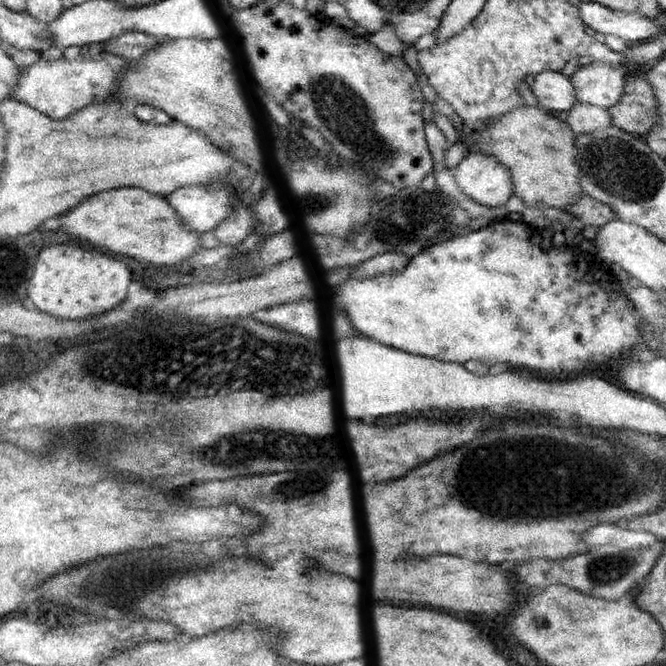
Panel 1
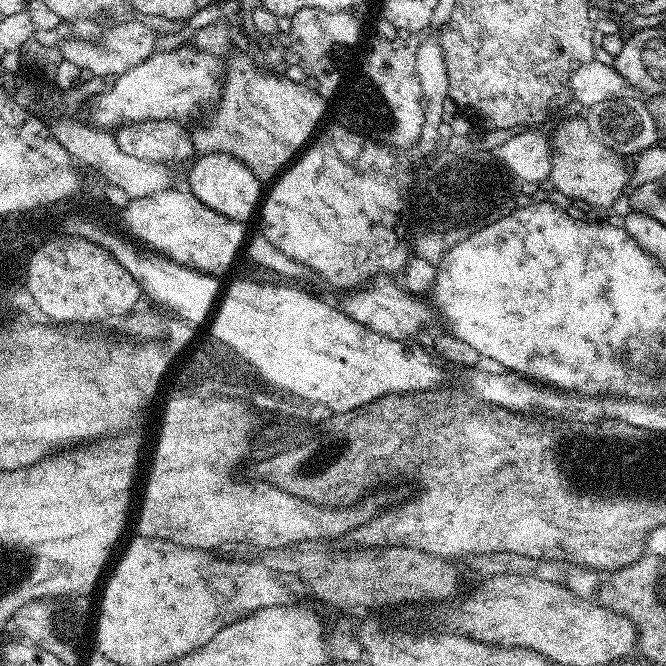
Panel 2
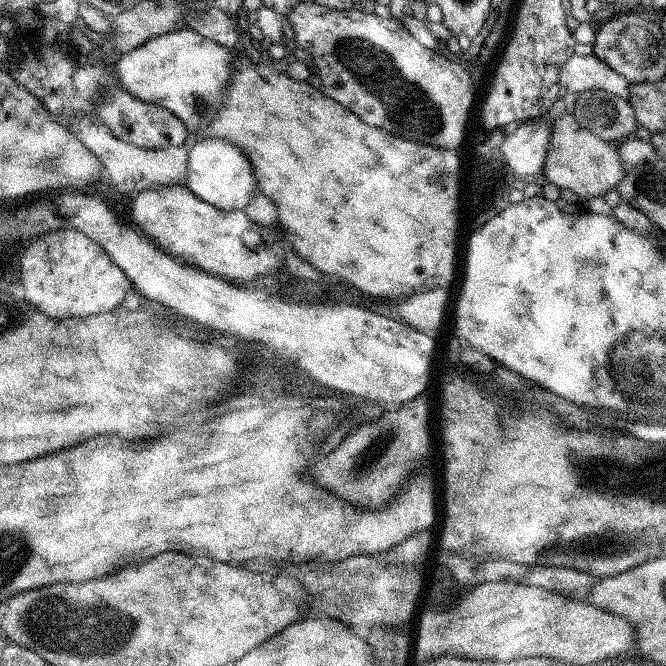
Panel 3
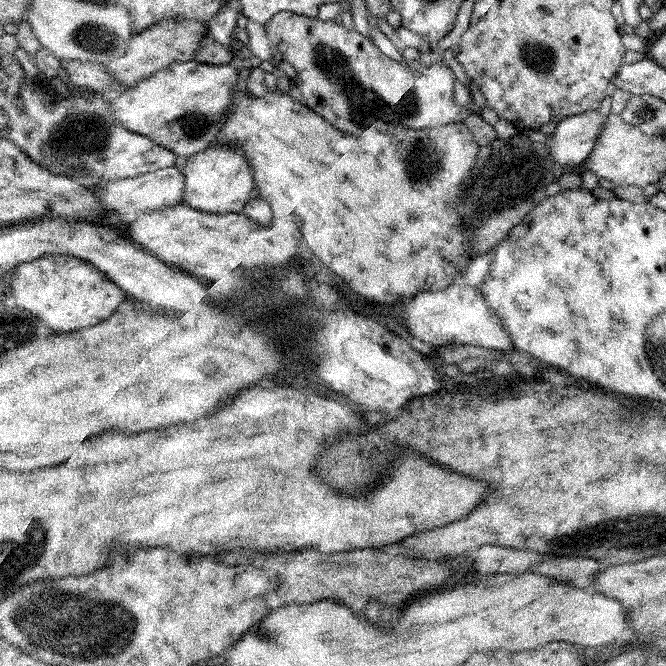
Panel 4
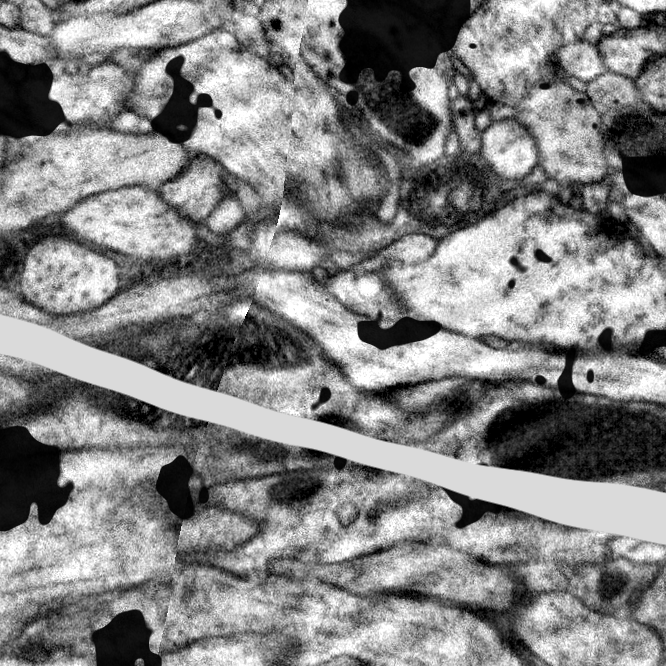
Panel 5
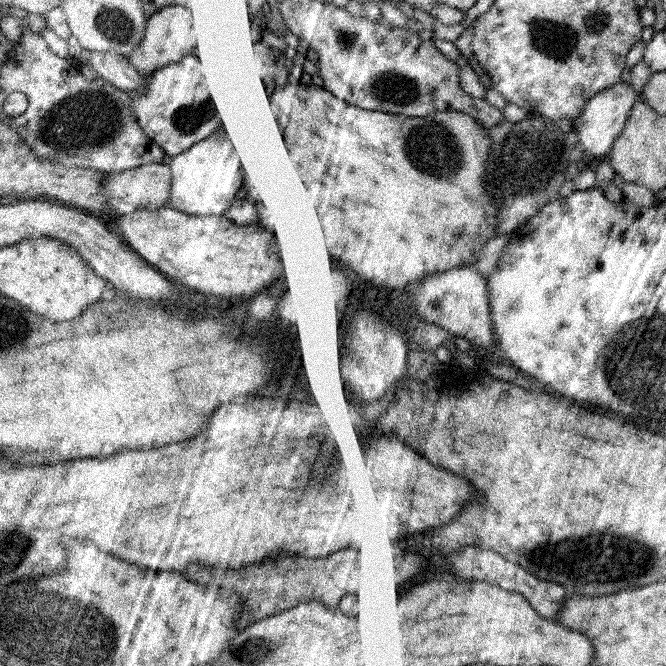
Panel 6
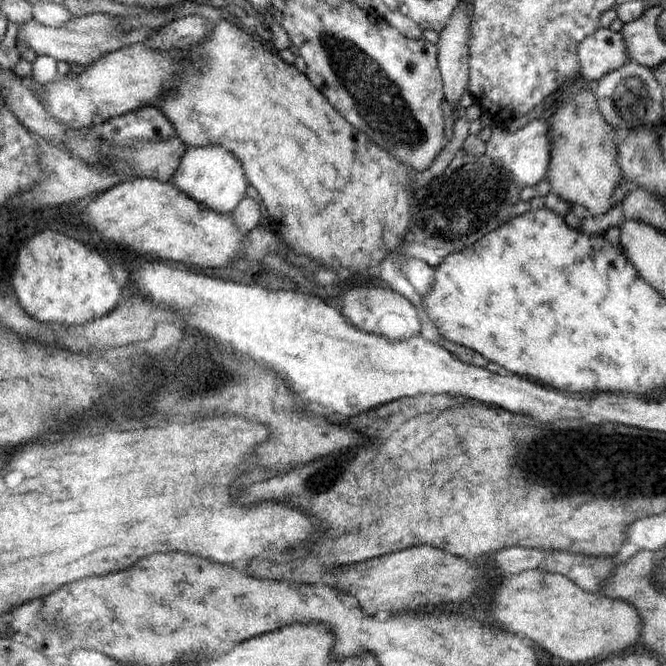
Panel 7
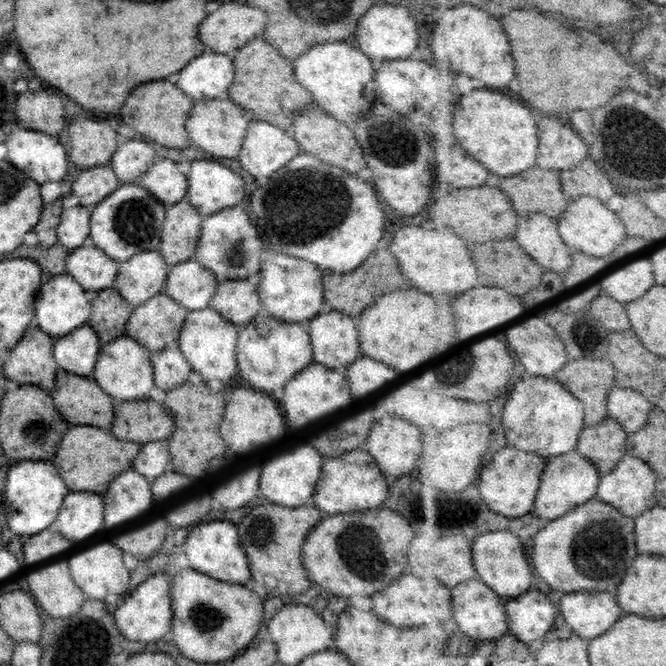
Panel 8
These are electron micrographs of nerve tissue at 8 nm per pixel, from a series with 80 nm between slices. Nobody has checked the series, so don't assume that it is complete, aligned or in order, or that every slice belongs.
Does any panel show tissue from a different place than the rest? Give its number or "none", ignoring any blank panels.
8

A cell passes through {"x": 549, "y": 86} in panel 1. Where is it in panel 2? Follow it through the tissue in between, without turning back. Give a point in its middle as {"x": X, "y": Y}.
{"x": 596, "y": 84}

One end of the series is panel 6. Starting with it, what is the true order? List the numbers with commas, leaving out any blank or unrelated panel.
6, 4, 3, 2, 7, 5, 1

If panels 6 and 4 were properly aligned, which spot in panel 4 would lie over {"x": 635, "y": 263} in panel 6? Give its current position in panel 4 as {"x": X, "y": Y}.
{"x": 641, "y": 246}

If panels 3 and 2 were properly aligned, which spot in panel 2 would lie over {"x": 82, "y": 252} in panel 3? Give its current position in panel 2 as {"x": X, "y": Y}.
{"x": 90, "y": 257}

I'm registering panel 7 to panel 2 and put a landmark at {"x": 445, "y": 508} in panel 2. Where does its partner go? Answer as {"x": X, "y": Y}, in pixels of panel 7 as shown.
{"x": 456, "y": 506}

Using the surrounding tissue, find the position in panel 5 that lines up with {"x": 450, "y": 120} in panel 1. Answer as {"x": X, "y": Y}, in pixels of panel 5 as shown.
{"x": 471, "y": 90}

